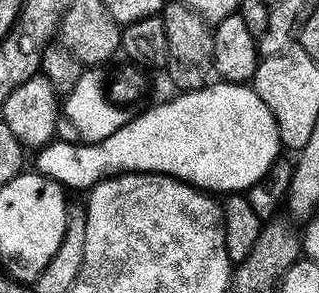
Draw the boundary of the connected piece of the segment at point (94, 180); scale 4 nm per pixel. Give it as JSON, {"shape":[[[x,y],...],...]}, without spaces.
{"shape":[[[217,81],[203,86],[200,90],[185,90],[177,98],[160,102],[137,118],[129,117],[118,132],[106,136],[101,142],[60,142],[53,140],[47,146],[39,147],[35,169],[55,182],[61,182],[69,191],[87,192],[102,179],[113,174],[135,172],[138,174],[169,174],[181,182],[191,182],[205,192],[247,192],[256,182],[261,182],[276,159],[281,157],[282,147],[278,136],[278,124],[262,104],[251,85],[238,82]]]}

